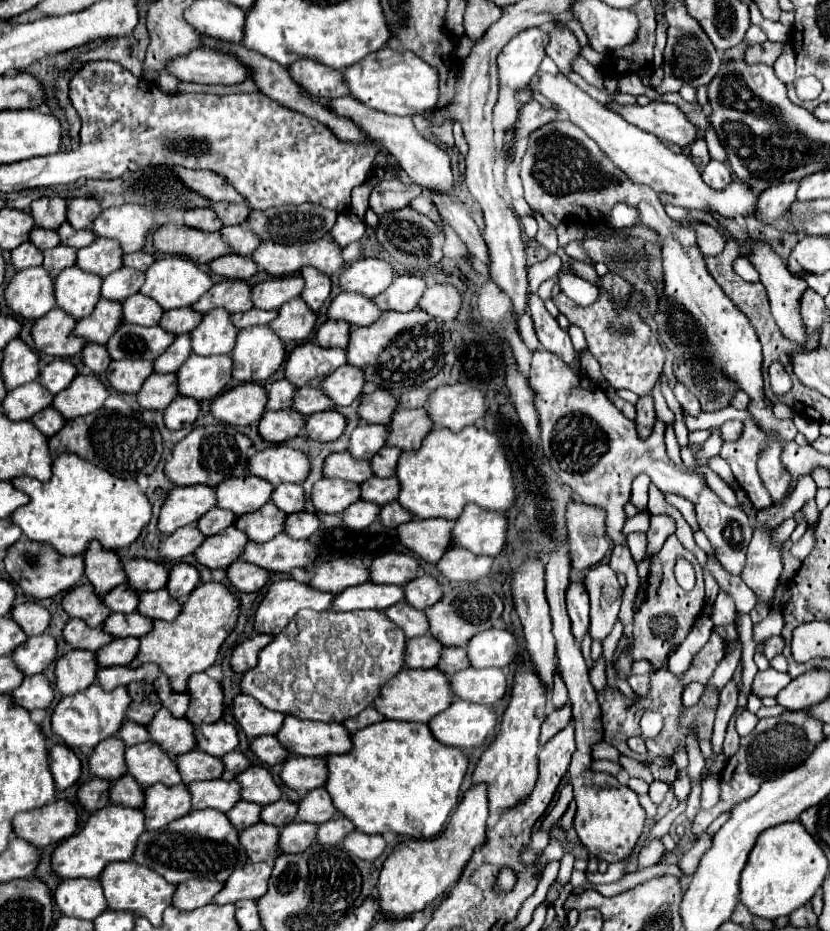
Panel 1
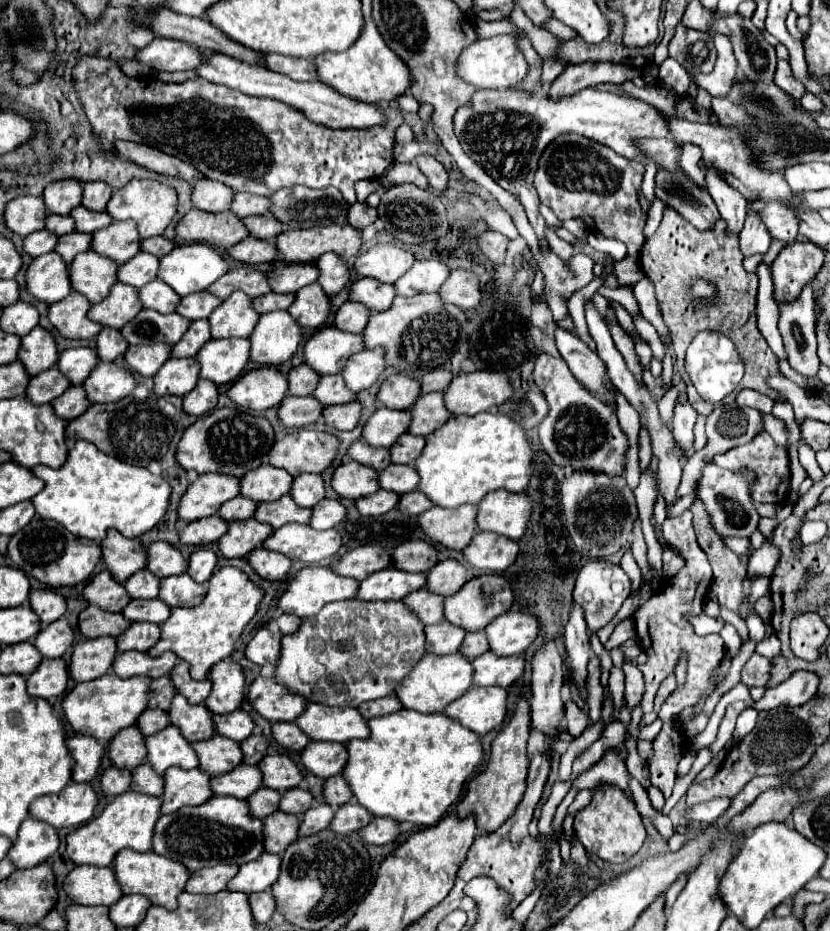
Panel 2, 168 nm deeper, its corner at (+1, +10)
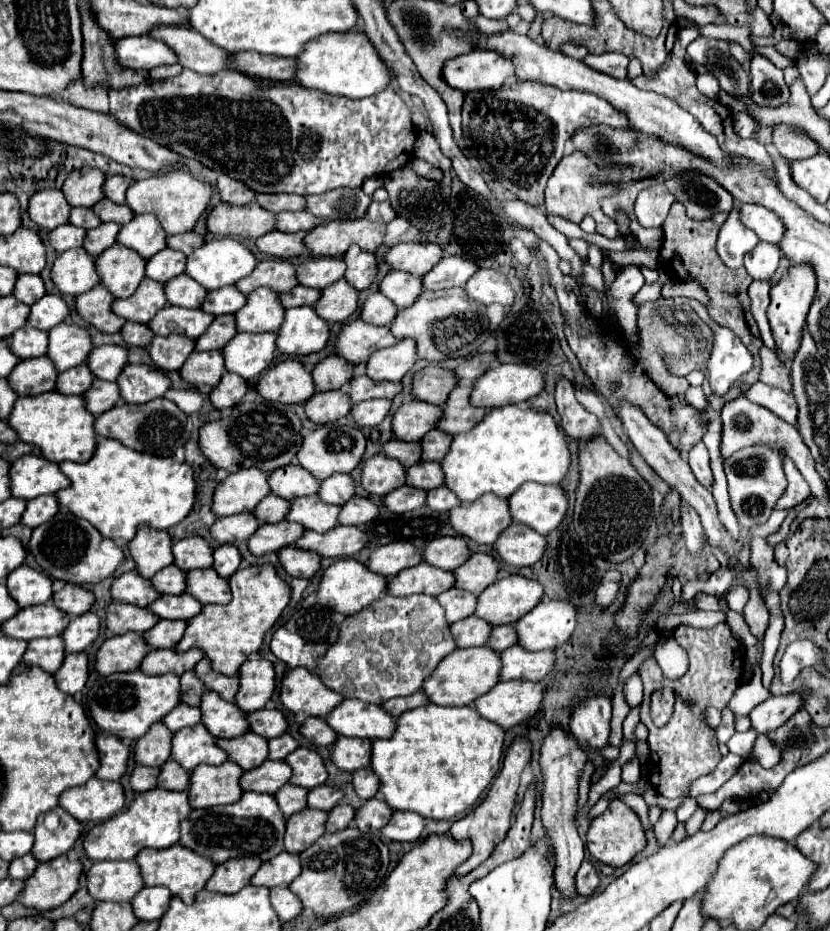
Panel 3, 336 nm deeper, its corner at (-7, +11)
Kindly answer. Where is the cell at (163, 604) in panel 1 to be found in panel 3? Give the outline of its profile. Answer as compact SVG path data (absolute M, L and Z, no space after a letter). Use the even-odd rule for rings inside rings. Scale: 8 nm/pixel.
M193 569L187 573L187 577L189 577L187 593L197 597L203 605L231 601L229 581L219 577L215 569Z

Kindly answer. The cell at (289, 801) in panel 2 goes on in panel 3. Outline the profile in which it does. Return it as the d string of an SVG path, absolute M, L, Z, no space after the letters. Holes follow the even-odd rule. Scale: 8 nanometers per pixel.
M319 785L315 789L309 791L309 801L307 805L313 809L321 809L321 811L331 811L337 803L341 803L343 799L343 791L339 791L337 787L329 787L329 785Z

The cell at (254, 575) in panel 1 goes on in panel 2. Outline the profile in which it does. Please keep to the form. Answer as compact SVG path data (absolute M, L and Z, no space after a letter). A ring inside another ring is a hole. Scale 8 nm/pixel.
M255 548L245 560L263 580L283 580L291 568L291 560L287 556L265 548Z

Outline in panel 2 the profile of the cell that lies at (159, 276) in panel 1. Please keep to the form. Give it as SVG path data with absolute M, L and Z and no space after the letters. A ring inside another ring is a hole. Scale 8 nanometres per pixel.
M181 244L175 246L169 254L159 258L159 272L157 278L177 290L179 296L189 296L193 292L207 290L217 278L221 278L229 270L229 264L223 256L219 256L207 244Z

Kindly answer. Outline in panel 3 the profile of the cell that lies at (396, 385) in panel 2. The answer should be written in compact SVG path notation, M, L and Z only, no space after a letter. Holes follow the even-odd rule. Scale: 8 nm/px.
M429 365L415 375L413 395L421 401L443 405L449 399L449 393L455 389L455 385L457 385L457 377L453 371L437 365Z

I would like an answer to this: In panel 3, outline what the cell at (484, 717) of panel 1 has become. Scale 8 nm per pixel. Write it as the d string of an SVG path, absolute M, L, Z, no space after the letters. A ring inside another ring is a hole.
M501 681L489 693L479 697L473 705L503 729L515 727L533 717L541 709L545 687L533 681Z

